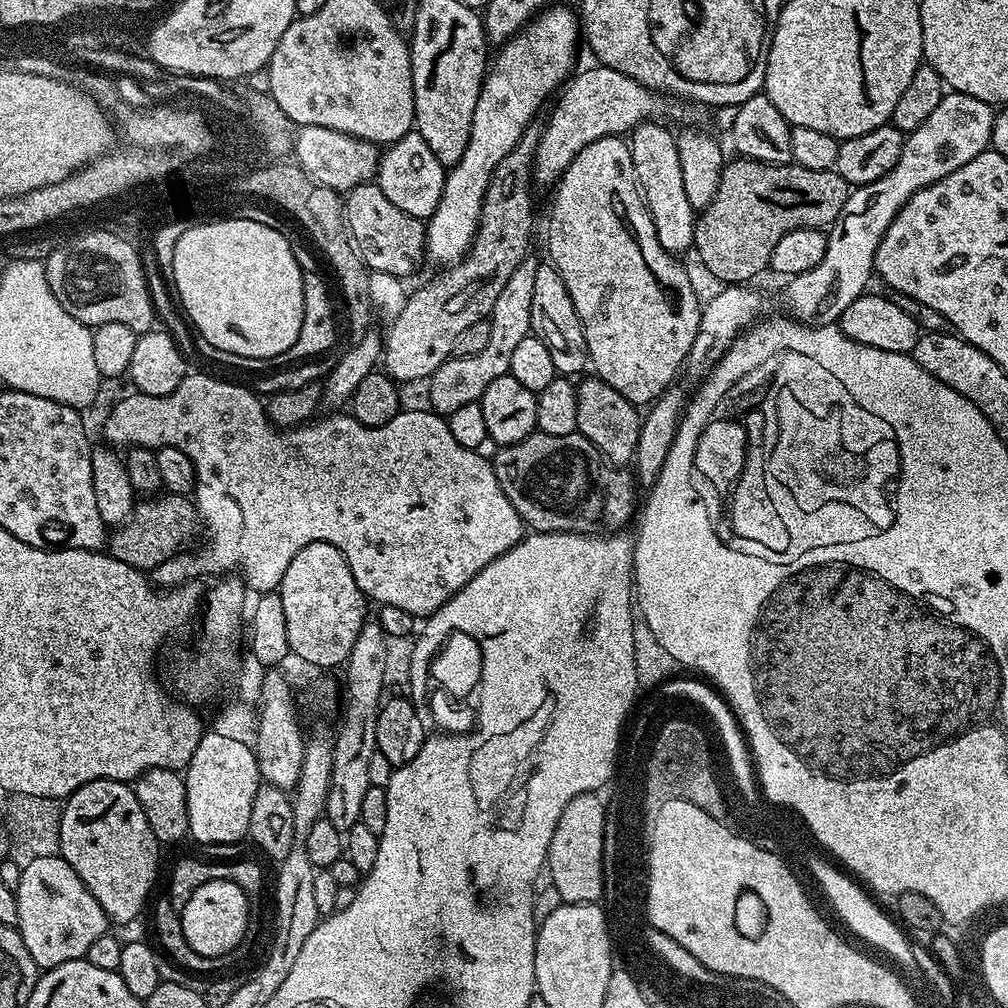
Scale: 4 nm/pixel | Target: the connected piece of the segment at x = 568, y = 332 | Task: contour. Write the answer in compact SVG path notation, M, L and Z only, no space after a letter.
M540 262L536 265L534 298L530 298L530 318L532 319L531 335L537 336L546 345L546 351L550 354L557 373L564 378L579 377L581 375L579 372L583 368L587 369L590 364L586 334L582 330L578 310L574 310L570 290L566 290L566 282L562 282L562 274L558 274L558 270L550 262Z

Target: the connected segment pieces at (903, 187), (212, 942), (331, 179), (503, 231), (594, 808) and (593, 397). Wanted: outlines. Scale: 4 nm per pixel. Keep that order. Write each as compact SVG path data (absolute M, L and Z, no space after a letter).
M945 91L942 102L934 106L934 114L922 122L914 131L907 133L900 161L882 178L869 184L853 187L846 198L846 206L842 206L842 216L831 225L827 233L826 254L814 270L806 270L806 274L798 274L787 281L788 289L784 292L784 300L788 303L787 315L791 319L799 320L802 324L836 324L842 310L850 306L859 296L865 295L868 279L873 279L876 267L876 251L878 242L882 242L882 234L890 226L890 222L898 214L898 210L920 188L930 186L946 174L954 174L958 166L966 166L970 158L978 158L992 143L992 122L994 119L993 105L982 102L978 98L970 98L970 94Z
M216 880L206 882L206 886L198 886L198 890L190 894L190 902L186 902L179 912L186 942L190 942L190 946L194 946L194 950L203 956L219 957L234 951L242 942L250 923L248 904L250 897L234 882Z
M305 124L295 129L294 160L315 183L347 194L359 184L369 183L380 166L381 149L369 140L360 140L338 130Z
M539 123L529 124L528 129L518 138L514 150L494 166L494 174L486 186L486 194L482 204L480 225L476 236L468 247L468 254L463 256L457 264L445 267L441 276L433 278L429 284L424 284L416 293L414 291L407 297L405 309L396 320L391 321L392 328L386 332L386 341L382 353L382 368L393 380L427 381L454 353L454 342L462 330L474 326L474 322L488 320L494 310L494 302L498 302L498 294L502 294L502 286L510 279L510 274L518 268L520 263L529 255L528 243L532 240L532 188L534 177L532 163L536 160L536 147L540 141L542 131Z
M591 792L574 797L562 812L562 818L558 818L558 826L550 842L546 872L552 875L552 884L560 895L559 899L566 904L587 904L600 888L599 859L603 855L600 830L604 827L606 804L598 797Z
M591 378L581 379L576 384L576 397L578 398L578 422L576 431L585 436L604 459L610 464L624 466L635 457L638 446L638 434L642 423L641 413L637 405L631 404L614 386L610 386L605 380Z

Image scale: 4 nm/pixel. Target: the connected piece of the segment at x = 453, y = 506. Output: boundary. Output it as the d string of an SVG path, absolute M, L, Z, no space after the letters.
M185 375L182 383L165 396L131 395L122 397L109 410L108 417L104 420L104 436L109 441L105 441L112 446L124 444L123 446L153 450L174 446L178 450L182 450L182 454L186 454L186 458L190 458L196 471L194 485L196 514L202 521L203 527L204 524L208 527L208 549L205 550L204 556L194 554L171 556L168 566L194 566L194 575L197 578L204 578L204 576L216 578L221 574L232 574L239 570L245 585L251 591L253 588L253 593L275 592L279 589L291 559L303 547L316 542L332 543L345 556L350 570L353 571L355 582L369 601L376 600L377 605L398 606L409 612L414 618L427 618L434 610L441 608L455 592L462 590L462 586L466 586L466 582L470 582L470 578L474 578L474 574L478 574L478 570L482 570L490 562L494 562L494 558L506 554L506 550L514 547L525 535L526 525L514 510L514 506L510 506L506 494L502 494L502 486L498 486L498 478L494 474L489 457L487 455L479 456L481 453L477 449L466 449L460 446L457 439L450 434L447 419L438 412L402 410L394 418L390 418L390 422L386 422L386 426L377 428L371 428L358 422L350 414L328 414L332 416L322 417L323 415L321 415L311 422L283 429L269 420L262 400L259 400L250 389L243 388L240 384L231 384L228 380L219 380L216 376Z

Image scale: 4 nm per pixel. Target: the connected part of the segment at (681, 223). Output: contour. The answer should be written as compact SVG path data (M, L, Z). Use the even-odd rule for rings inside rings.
M645 122L630 133L632 161L636 171L636 182L640 185L640 195L648 207L658 242L664 251L681 254L693 247L692 239L696 229L697 213L686 198L686 189L682 187L682 165L678 163L676 136L668 133L660 122Z

